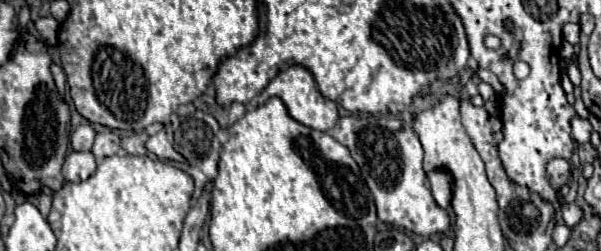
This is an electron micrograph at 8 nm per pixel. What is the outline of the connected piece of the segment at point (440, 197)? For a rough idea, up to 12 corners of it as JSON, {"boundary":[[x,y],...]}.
{"boundary":[[433,170],[433,198],[441,208],[451,204],[451,174]]}

